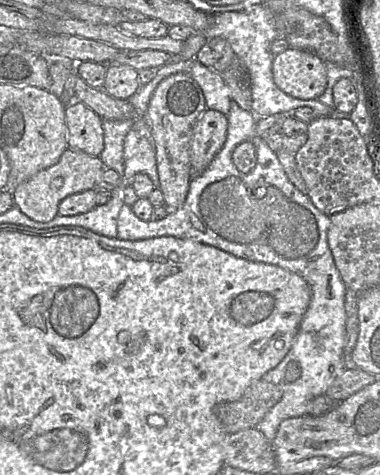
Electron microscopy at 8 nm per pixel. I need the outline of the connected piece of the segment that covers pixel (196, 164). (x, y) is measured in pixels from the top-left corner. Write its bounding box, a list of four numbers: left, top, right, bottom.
[189,109,228,176]

